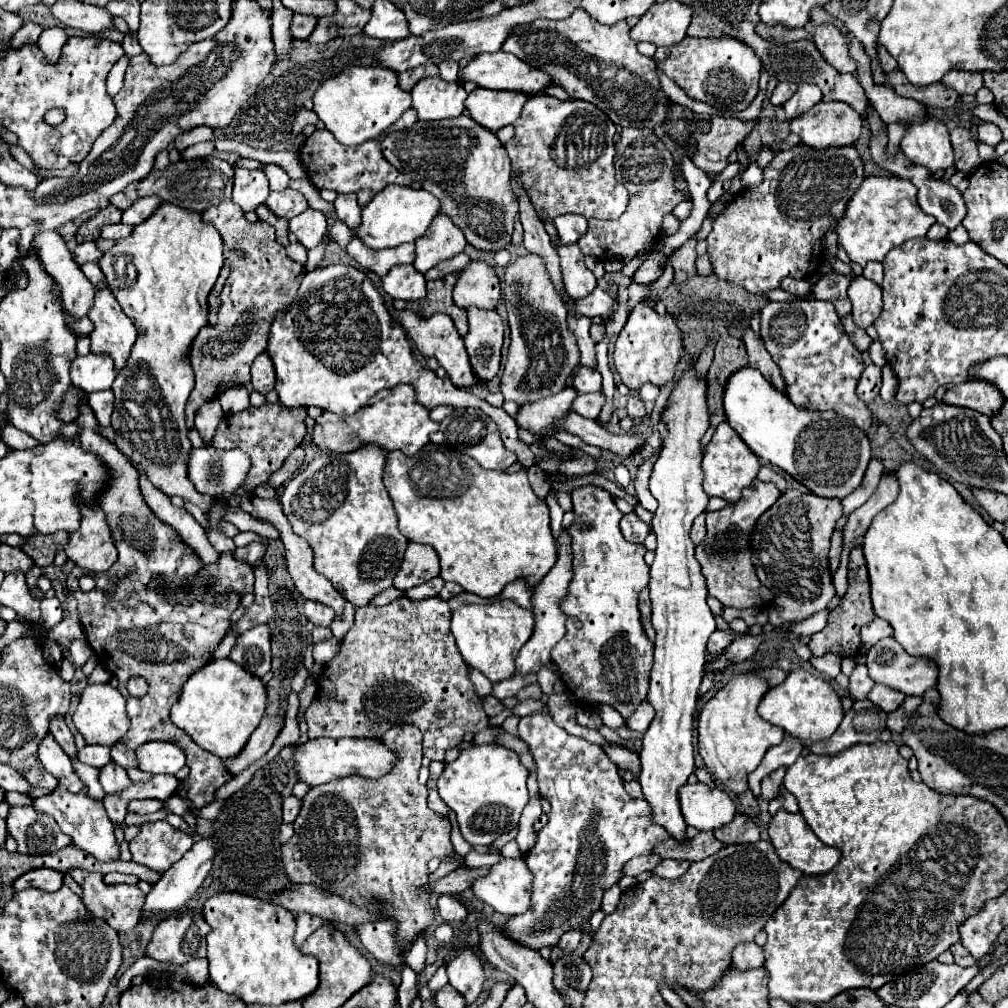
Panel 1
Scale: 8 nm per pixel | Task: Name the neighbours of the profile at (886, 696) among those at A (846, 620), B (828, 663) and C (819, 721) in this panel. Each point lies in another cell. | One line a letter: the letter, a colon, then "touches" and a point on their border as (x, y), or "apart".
A: apart
B: apart
C: apart

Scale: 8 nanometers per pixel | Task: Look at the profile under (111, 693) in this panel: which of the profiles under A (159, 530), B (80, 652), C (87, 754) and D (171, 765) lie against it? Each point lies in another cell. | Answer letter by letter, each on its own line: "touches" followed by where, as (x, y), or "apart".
A: touches (126, 712)
B: apart
C: touches (100, 744)
D: apart

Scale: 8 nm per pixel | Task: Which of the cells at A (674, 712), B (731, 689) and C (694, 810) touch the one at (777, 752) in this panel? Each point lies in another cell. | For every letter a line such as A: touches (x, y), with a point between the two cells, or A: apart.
A: apart
B: touches (762, 760)
C: apart

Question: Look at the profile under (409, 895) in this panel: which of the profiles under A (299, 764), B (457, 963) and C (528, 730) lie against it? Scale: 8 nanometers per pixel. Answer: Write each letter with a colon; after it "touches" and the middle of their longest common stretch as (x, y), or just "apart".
A: touches (363, 775)
B: apart
C: apart

